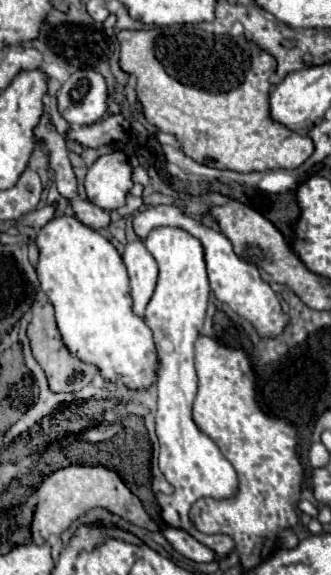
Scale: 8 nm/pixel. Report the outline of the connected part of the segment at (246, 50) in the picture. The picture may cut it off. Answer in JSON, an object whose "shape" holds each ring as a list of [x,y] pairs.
{"shape":[[[166,26],[166,28],[146,28],[146,30],[120,30],[116,34],[118,42],[120,42],[120,70],[134,76],[136,78],[136,102],[144,114],[144,118],[154,124],[160,132],[168,132],[172,134],[178,142],[180,148],[186,156],[190,156],[192,160],[210,166],[210,168],[220,168],[220,170],[234,170],[234,172],[264,172],[264,170],[278,170],[278,168],[286,168],[286,170],[294,170],[298,168],[312,152],[314,152],[314,144],[308,136],[300,136],[292,130],[288,130],[282,124],[274,124],[270,120],[270,106],[268,106],[268,94],[270,94],[270,76],[276,72],[276,60],[260,50],[254,42],[248,42],[244,36],[240,38],[232,38],[232,36],[216,36],[210,32],[204,32],[200,28],[194,26]]]}

